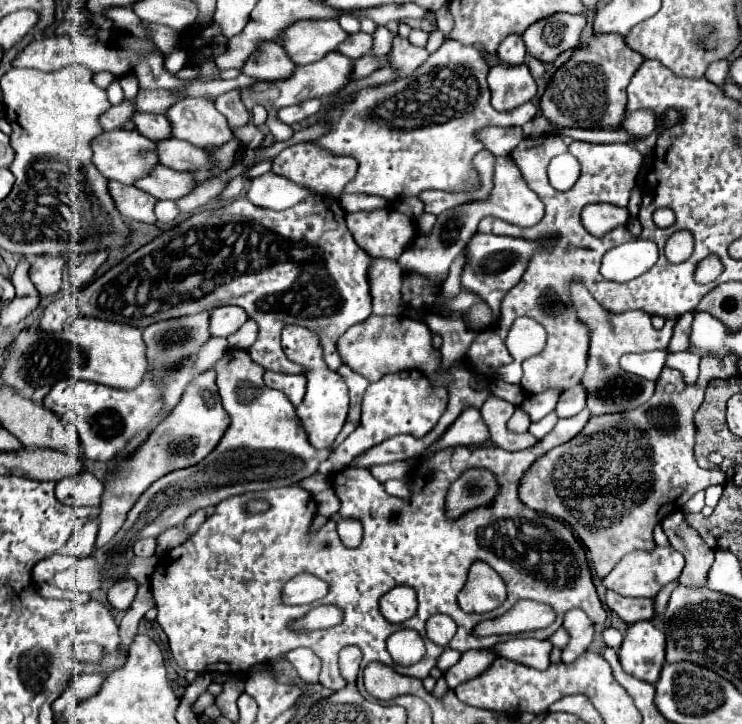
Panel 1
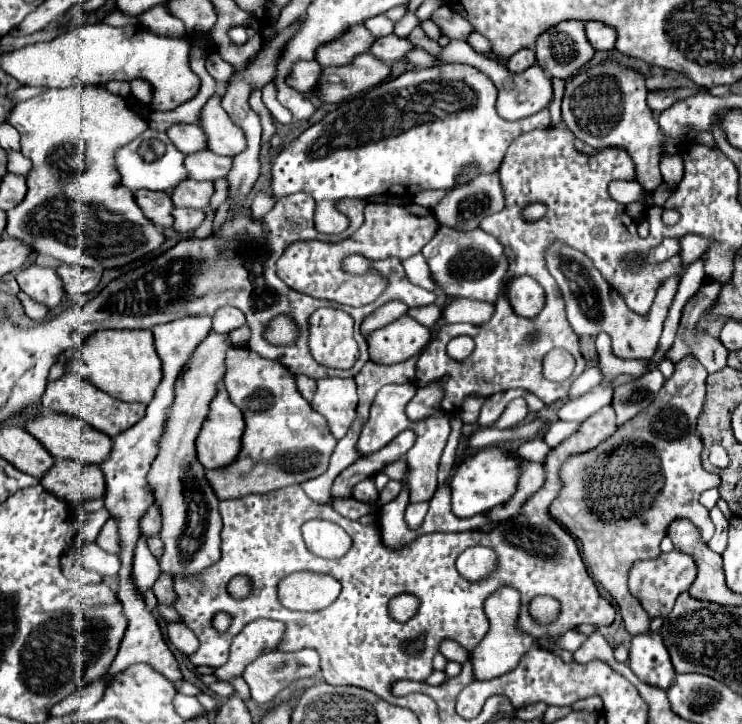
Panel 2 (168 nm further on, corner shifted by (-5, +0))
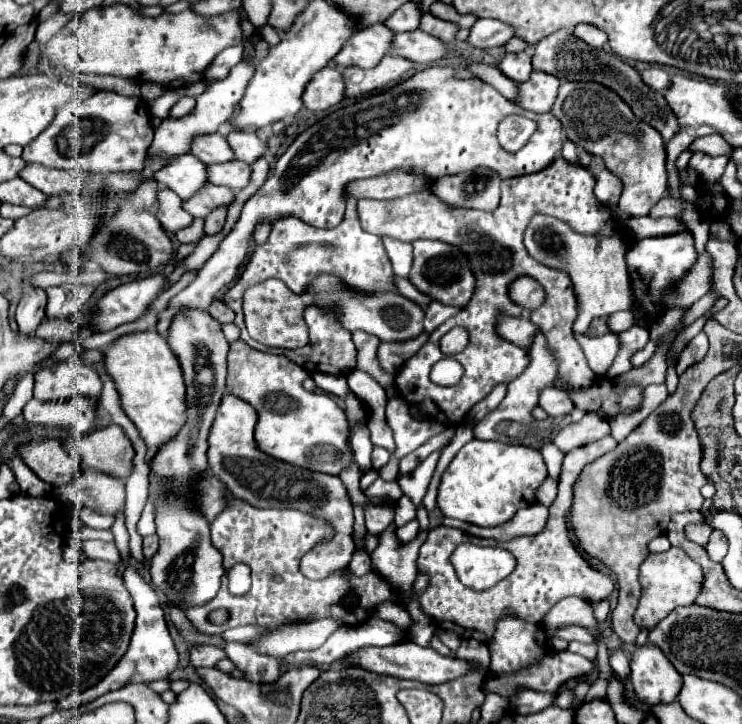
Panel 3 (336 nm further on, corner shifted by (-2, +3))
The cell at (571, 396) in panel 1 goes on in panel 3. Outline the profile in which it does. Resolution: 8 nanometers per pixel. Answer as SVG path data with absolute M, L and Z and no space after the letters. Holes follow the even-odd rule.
M630 310L613 313L607 321L608 328L615 334L629 329L634 323L634 317Z

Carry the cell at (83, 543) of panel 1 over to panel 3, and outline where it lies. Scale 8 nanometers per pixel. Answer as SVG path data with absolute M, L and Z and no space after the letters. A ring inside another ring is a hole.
M88 508L82 510L82 516L80 518L90 528L110 528L112 522L114 522L114 516L100 514L100 512L94 512L94 510L88 510Z

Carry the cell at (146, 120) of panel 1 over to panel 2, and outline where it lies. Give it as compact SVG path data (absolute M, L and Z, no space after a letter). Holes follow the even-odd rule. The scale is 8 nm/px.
M173 125L167 135L185 155L207 149L207 135L203 133L201 125Z

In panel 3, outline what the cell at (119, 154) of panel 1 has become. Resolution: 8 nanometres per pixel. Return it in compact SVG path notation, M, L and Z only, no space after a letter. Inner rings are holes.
M192 154L176 156L166 166L156 170L156 182L174 190L182 200L190 198L206 182L206 164L196 160Z

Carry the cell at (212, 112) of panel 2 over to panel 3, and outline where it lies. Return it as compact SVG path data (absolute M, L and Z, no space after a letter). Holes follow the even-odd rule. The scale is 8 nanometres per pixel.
M232 130L226 136L234 156L242 162L252 164L256 158L260 158L268 148L266 144L254 134L254 132L246 132L246 130Z

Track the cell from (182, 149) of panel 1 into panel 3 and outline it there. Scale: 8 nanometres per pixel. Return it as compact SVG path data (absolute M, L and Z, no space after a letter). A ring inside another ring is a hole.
M230 160L222 164L208 164L208 182L218 186L228 186L234 192L242 190L250 178L250 164L240 160Z

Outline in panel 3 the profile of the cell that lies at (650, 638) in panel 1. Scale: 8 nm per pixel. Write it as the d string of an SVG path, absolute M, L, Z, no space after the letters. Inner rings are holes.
M636 646L630 656L630 670L630 680L640 702L652 706L656 702L676 700L682 686L682 676L676 674L674 666L668 658L664 658L664 652L658 646Z

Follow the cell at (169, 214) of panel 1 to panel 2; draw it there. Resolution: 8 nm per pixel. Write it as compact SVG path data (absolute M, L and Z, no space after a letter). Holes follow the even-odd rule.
M175 207L173 217L175 217L175 225L173 225L175 231L191 233L203 223L205 213L199 211L199 209L179 209L179 207Z

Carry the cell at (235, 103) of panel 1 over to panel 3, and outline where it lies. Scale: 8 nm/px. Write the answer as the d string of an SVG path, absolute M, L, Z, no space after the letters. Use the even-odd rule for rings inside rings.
M220 206L220 208L212 210L212 212L206 216L204 232L206 232L206 234L216 234L216 232L222 228L224 218L226 218L226 208L224 208L224 206Z

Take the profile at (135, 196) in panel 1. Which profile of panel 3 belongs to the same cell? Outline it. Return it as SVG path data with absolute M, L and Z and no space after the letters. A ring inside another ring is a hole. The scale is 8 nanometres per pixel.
M168 188L158 190L156 202L158 202L156 218L160 220L160 224L166 232L176 232L192 222L192 216L182 208L182 198L178 194L174 194L172 190L168 190Z

